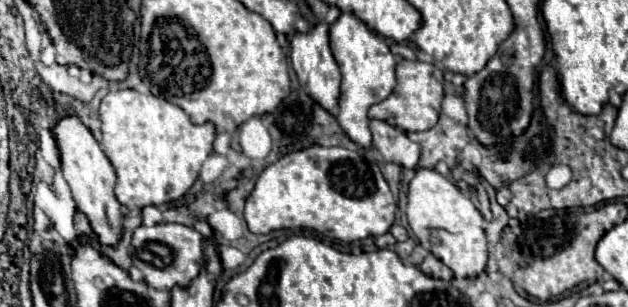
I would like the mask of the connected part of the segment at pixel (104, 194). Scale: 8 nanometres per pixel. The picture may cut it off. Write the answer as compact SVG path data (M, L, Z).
M62 116L56 120L56 124L52 126L52 136L58 144L60 150L60 172L64 174L76 208L80 212L84 212L90 220L92 230L98 234L102 244L116 244L122 236L122 206L118 204L116 196L114 196L114 186L116 186L116 172L110 164L110 160L106 158L104 150L100 148L100 144L96 142L96 138L92 136L92 132L80 122L78 116Z

